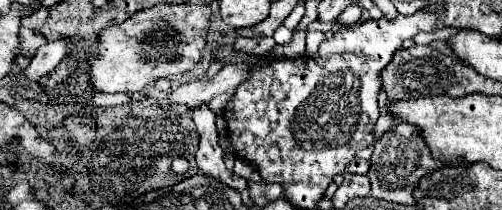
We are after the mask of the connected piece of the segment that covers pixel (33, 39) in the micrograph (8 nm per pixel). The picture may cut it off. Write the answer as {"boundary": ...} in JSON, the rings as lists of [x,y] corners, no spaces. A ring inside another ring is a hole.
{"boundary":[[[21,28],[21,42],[19,42],[19,48],[17,48],[17,54],[21,54],[21,50],[29,50],[29,56],[33,56],[37,52],[39,46],[43,46],[47,40],[39,34],[33,34],[29,28]]]}

